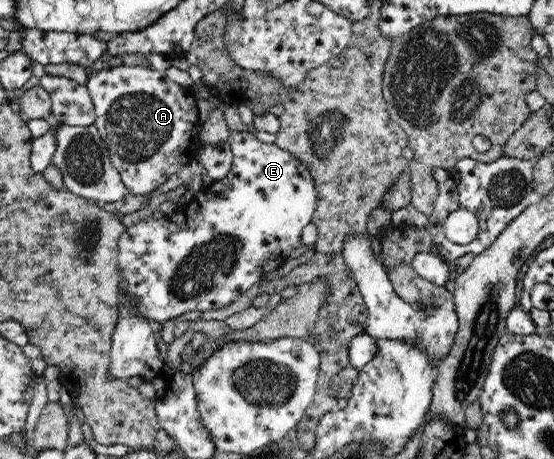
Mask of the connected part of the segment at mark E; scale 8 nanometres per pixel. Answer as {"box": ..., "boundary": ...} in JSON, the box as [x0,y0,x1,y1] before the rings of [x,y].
{"box":[117,132,317,323],"boundary":[[[230,132],[227,143],[232,150],[233,160],[231,170],[221,180],[214,181],[208,193],[205,194],[203,188],[199,188],[193,193],[191,199],[186,204],[177,204],[171,214],[165,215],[160,219],[147,217],[126,229],[120,236],[117,244],[118,261],[120,269],[120,290],[128,292],[132,296],[136,296],[136,310],[145,318],[156,320],[164,323],[167,320],[175,319],[187,312],[205,312],[206,310],[219,310],[225,308],[235,302],[241,294],[249,290],[253,284],[257,284],[259,280],[263,280],[265,274],[277,270],[283,262],[289,259],[291,252],[297,250],[302,245],[302,230],[307,224],[312,222],[313,212],[317,207],[317,192],[313,178],[309,175],[307,167],[293,157],[289,152],[277,147],[275,144],[264,144],[255,138],[254,133],[249,132]]]}

